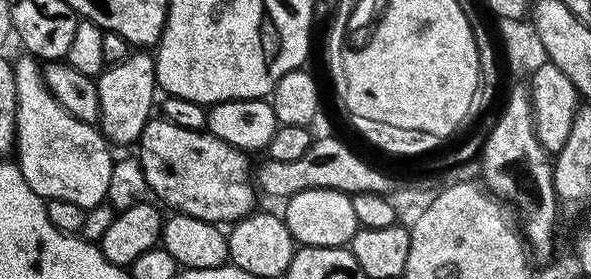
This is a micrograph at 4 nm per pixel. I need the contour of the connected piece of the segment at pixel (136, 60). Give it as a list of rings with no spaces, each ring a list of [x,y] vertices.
[[[137,50],[119,64],[104,69],[96,77],[100,104],[99,129],[112,144],[136,143],[151,119],[155,92],[158,91],[154,57]]]

